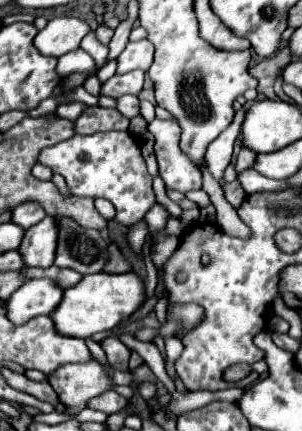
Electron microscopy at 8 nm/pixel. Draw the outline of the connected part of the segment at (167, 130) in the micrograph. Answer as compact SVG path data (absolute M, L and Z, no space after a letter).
M152 120L148 132L154 134L156 158L160 166L160 176L166 182L166 188L200 188L202 174L196 166L180 152L180 126L176 120Z

